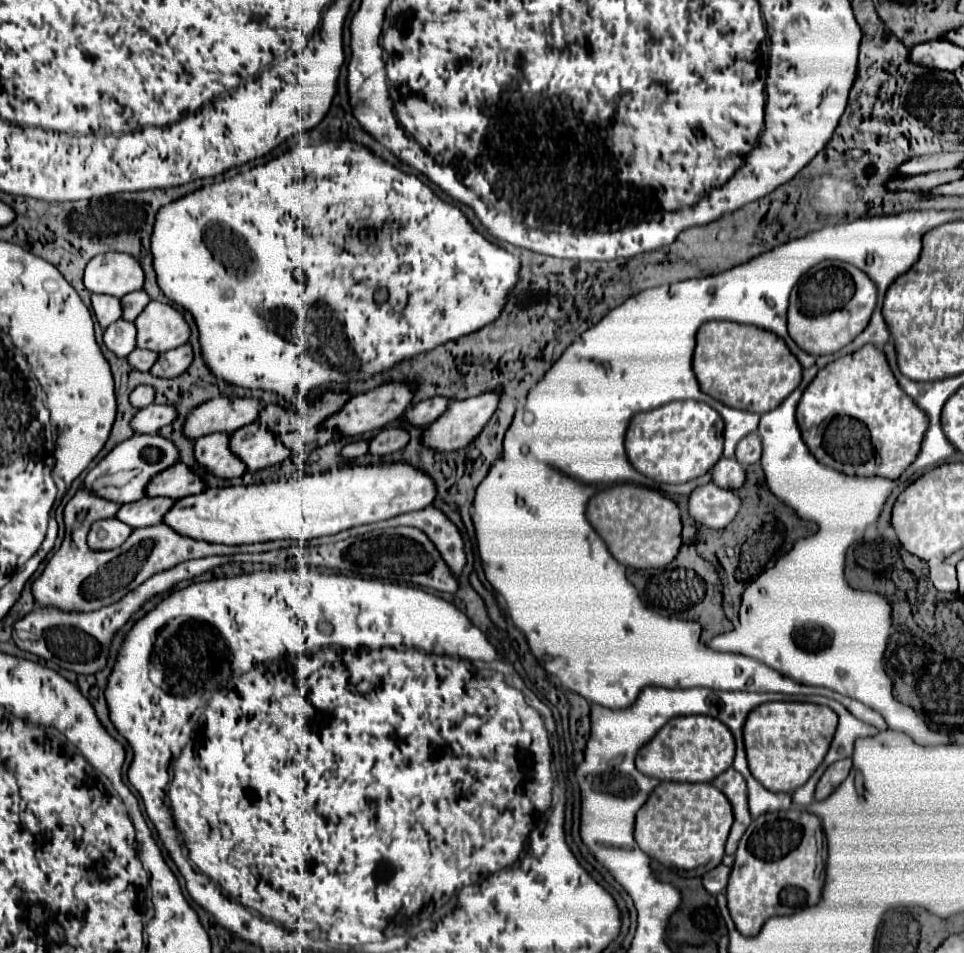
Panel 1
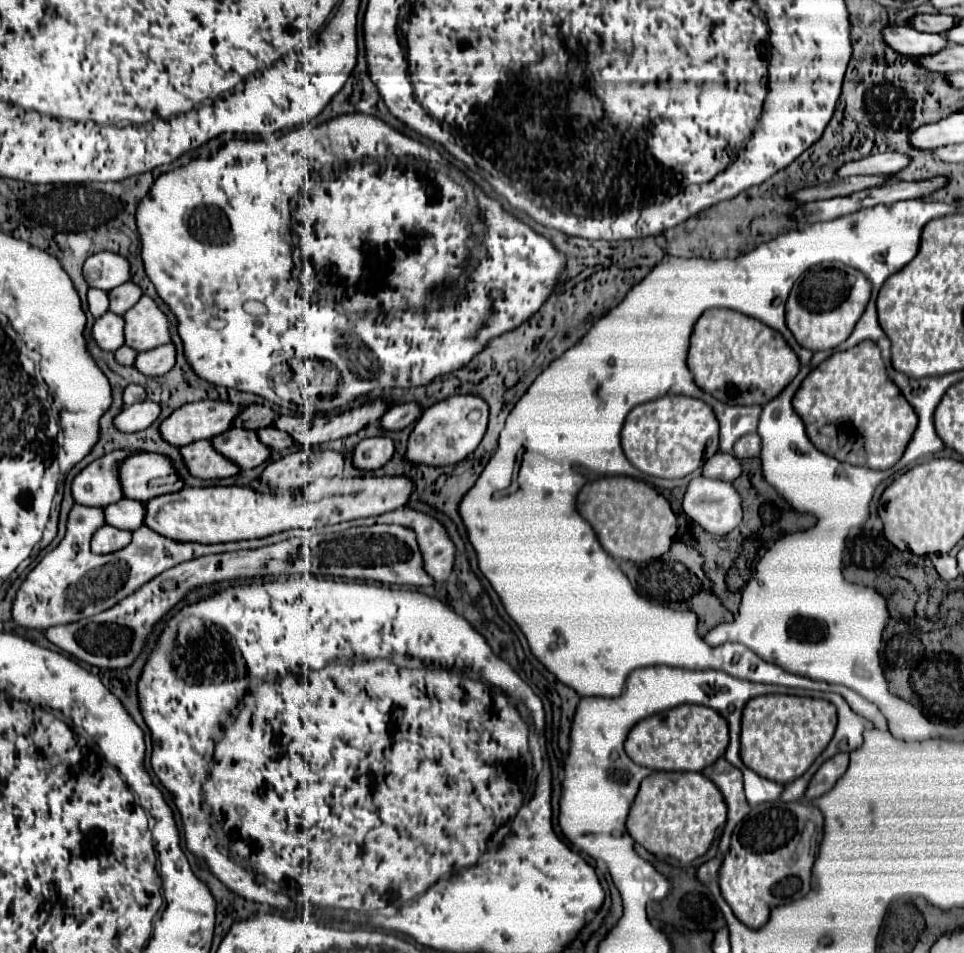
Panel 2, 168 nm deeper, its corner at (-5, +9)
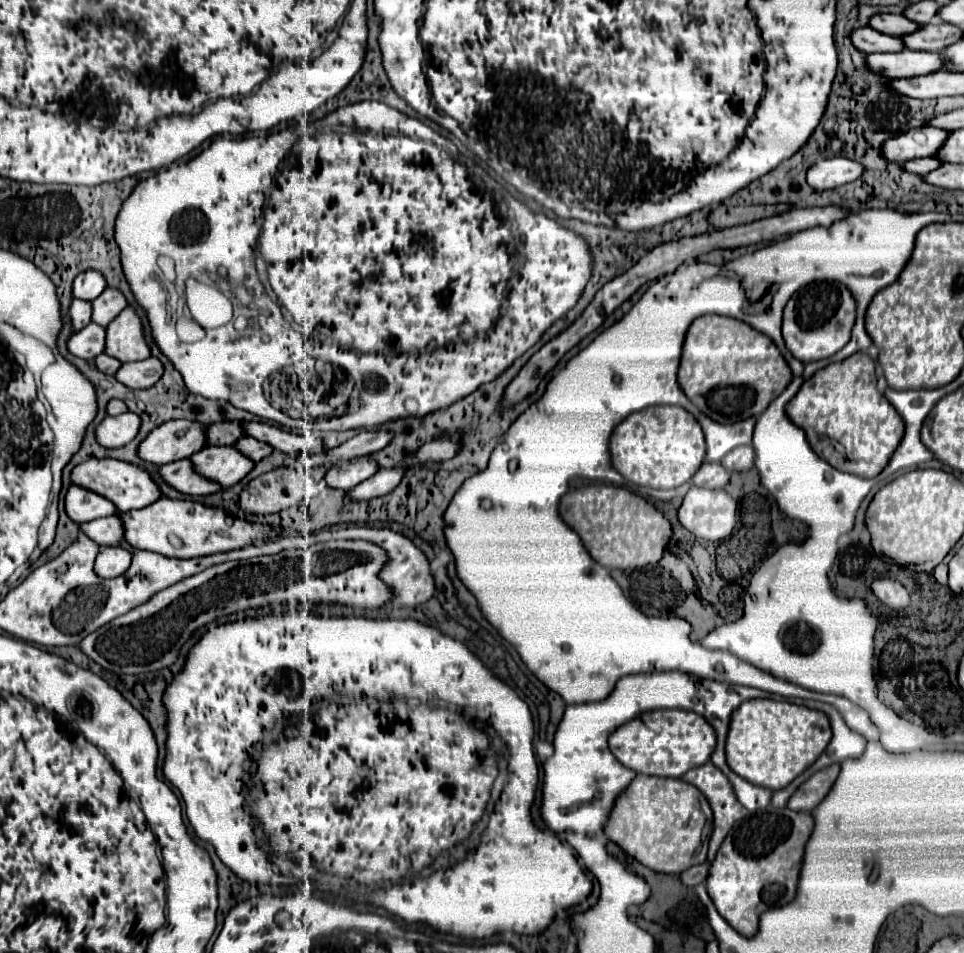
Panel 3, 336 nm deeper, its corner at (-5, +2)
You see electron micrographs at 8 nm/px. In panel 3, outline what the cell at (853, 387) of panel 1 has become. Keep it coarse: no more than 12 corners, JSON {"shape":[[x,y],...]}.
{"shape":[[866,352],[828,364],[786,406],[820,458],[878,476],[904,422]]}

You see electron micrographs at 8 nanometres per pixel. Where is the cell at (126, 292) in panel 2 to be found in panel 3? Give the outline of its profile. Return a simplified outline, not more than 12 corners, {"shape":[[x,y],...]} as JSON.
{"shape":[[106,288],[92,300],[92,322],[110,324],[126,298],[120,290]]}

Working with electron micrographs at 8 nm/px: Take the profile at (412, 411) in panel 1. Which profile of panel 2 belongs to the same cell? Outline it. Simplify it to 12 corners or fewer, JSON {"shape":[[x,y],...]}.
{"shape":[[416,401],[392,405],[380,425],[398,431],[418,421],[422,407]]}

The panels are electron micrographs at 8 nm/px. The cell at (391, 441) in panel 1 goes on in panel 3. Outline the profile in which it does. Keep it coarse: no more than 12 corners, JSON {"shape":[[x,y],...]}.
{"shape":[[368,458],[332,466],[330,488],[350,490],[378,472]]}

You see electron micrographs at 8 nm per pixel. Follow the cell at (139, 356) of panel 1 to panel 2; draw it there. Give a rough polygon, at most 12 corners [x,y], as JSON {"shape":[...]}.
{"shape":[[128,345],[116,351],[116,361],[134,365],[138,351]]}

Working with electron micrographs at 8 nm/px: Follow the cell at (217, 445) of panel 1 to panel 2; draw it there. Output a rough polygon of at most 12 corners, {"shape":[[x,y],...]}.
{"shape":[[212,441],[184,445],[190,473],[200,479],[232,477],[236,463]]}

